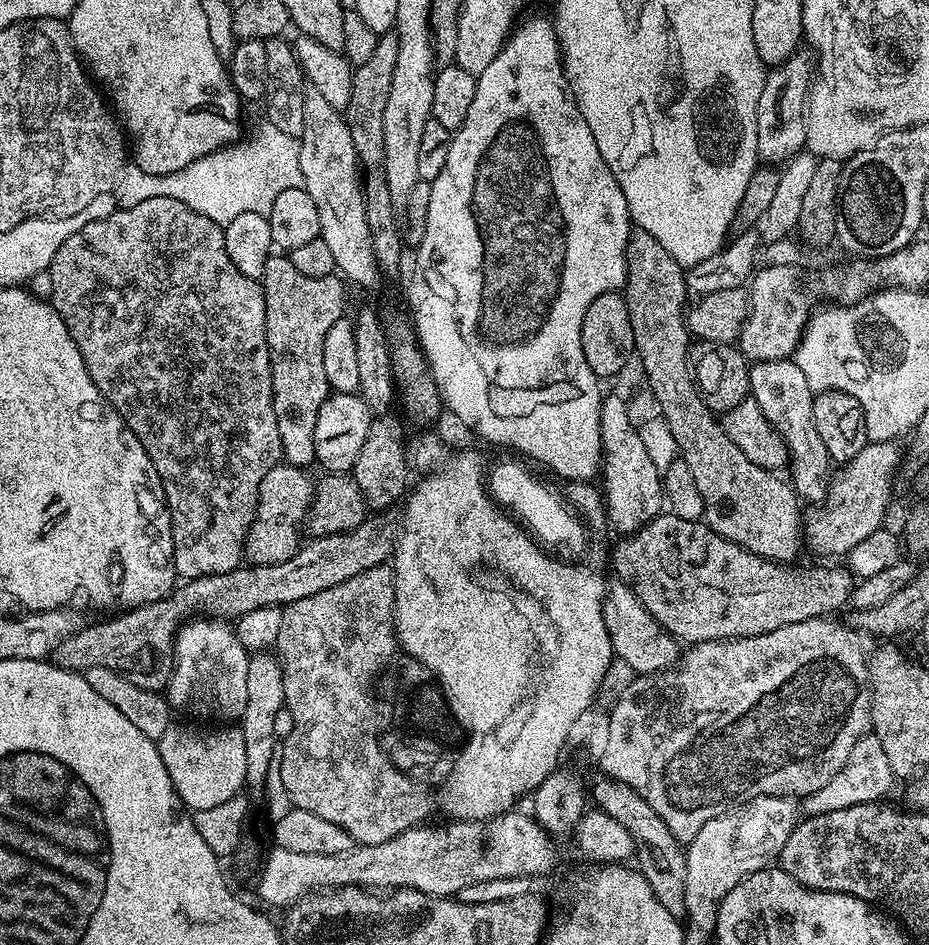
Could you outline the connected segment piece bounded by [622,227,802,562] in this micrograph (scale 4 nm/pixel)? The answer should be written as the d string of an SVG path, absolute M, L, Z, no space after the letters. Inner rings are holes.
M639 227L628 235L622 295L630 310L635 359L640 359L644 367L648 388L660 407L659 419L670 426L679 459L690 466L698 494L702 494L704 523L714 534L766 560L795 561L800 544L802 548L802 501L785 477L783 480L773 469L750 462L750 458L730 442L717 413L702 402L690 371L690 333L684 304L690 291L685 269ZM644 324L653 324L653 328Z

